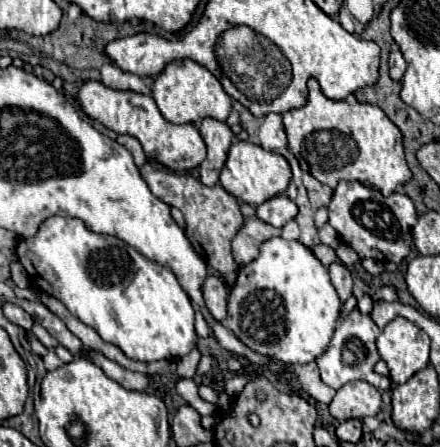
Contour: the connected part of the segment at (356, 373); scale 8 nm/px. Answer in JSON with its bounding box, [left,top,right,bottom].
[317,310,391,390]

